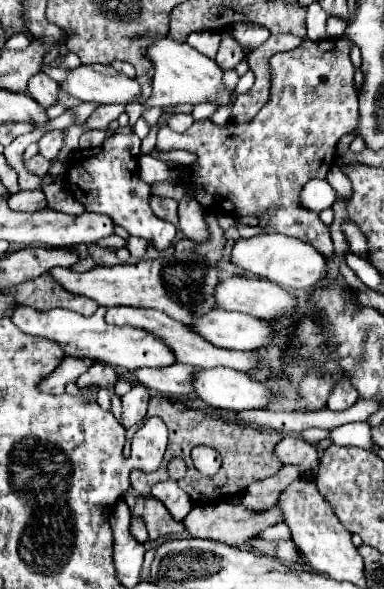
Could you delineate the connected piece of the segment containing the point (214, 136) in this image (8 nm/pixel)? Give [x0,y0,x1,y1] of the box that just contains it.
[151,37,359,261]

